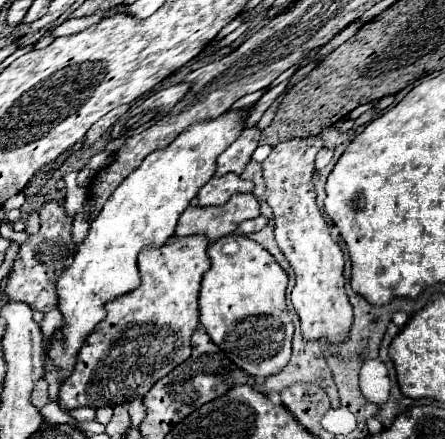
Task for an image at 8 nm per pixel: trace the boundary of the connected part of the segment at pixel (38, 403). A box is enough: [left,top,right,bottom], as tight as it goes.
[30,379,48,409]

